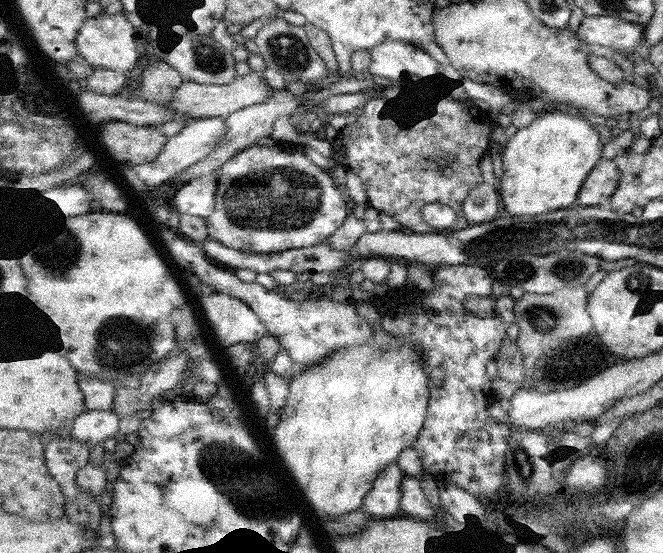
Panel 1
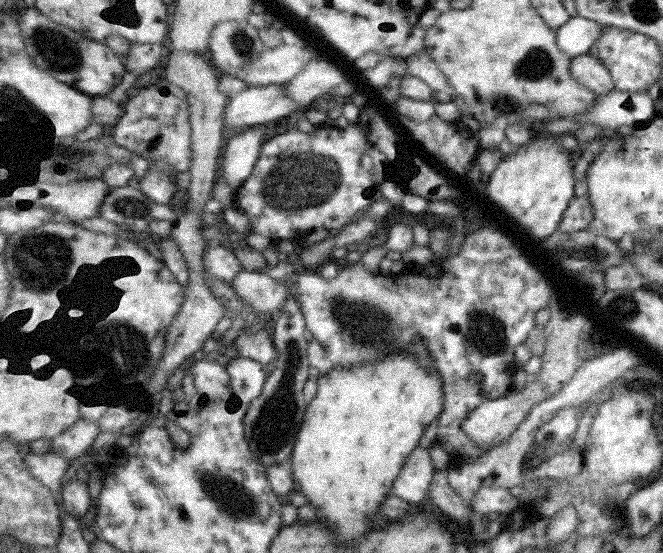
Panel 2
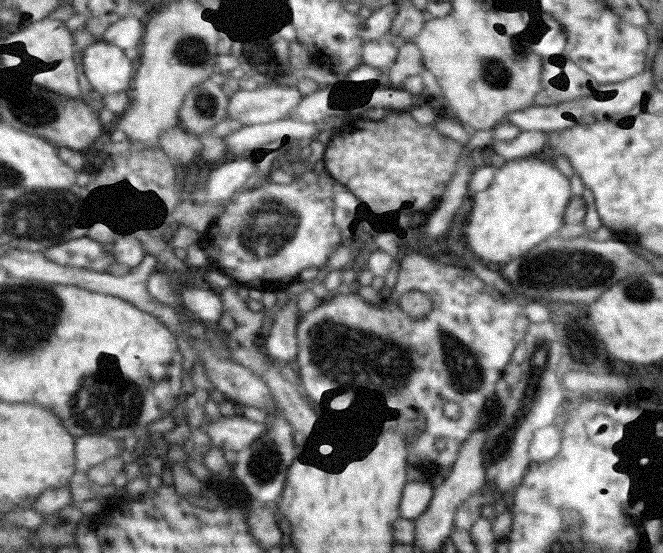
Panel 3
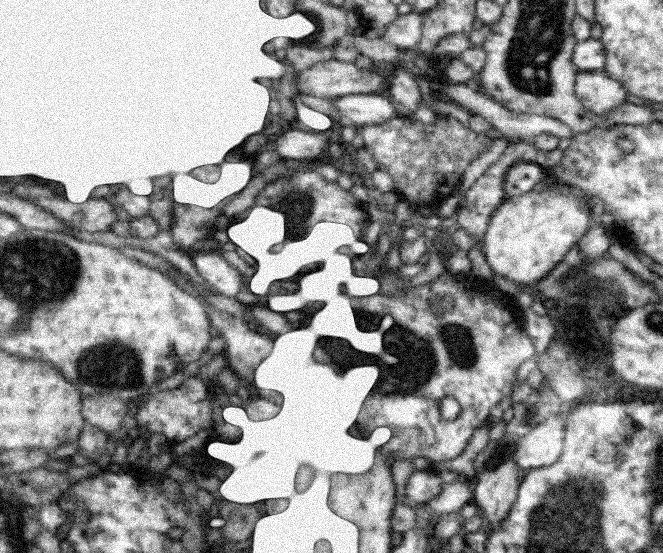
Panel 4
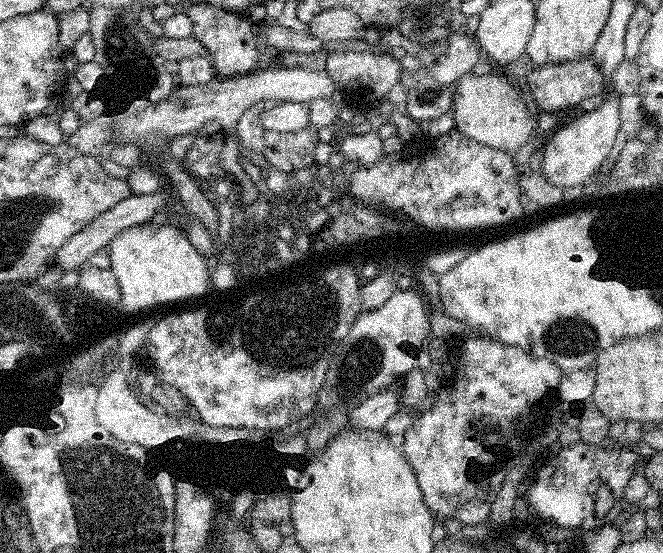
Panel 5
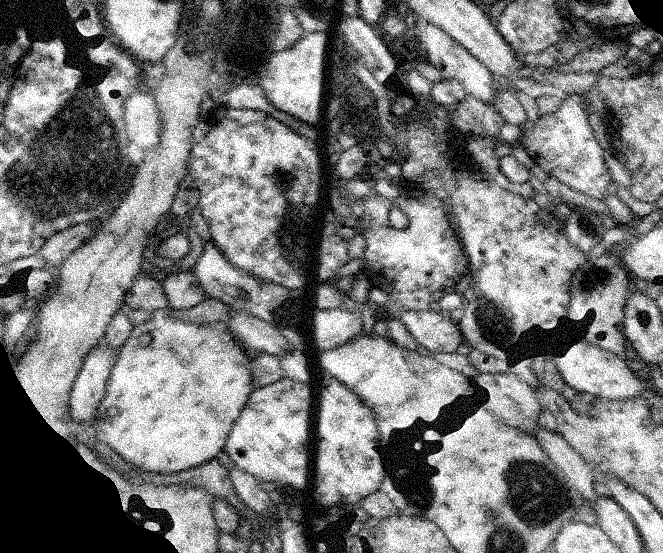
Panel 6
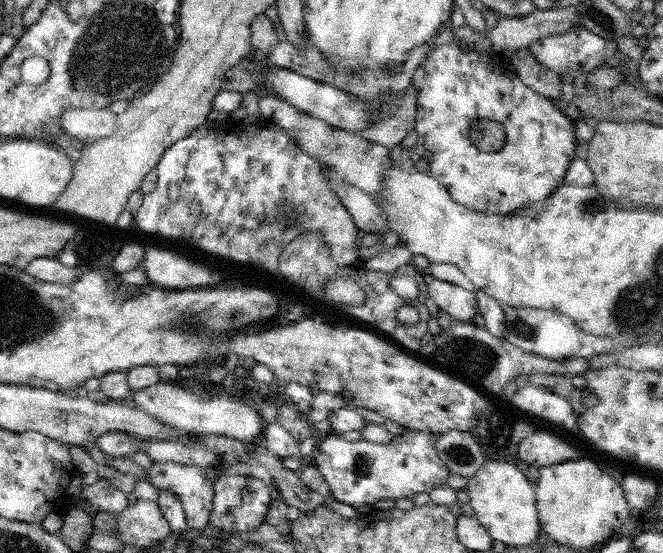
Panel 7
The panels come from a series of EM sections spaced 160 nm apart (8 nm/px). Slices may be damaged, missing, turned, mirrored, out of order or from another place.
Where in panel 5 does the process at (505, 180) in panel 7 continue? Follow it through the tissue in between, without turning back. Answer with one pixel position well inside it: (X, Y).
(483, 395)

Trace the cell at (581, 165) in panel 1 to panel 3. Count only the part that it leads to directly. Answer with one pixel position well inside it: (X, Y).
(525, 205)

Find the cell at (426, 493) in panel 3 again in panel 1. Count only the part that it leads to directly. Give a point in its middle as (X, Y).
(386, 500)

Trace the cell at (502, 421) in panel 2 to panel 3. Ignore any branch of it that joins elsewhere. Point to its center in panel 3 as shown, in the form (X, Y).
(434, 528)

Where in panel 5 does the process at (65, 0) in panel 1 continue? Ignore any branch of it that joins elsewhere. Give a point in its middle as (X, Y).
(567, 21)

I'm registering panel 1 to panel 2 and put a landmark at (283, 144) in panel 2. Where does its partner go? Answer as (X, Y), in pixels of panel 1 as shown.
(254, 169)

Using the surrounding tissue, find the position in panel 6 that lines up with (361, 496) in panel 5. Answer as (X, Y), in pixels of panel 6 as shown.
(206, 370)

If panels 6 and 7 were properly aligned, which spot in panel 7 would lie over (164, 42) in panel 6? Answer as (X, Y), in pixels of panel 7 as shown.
(54, 191)

